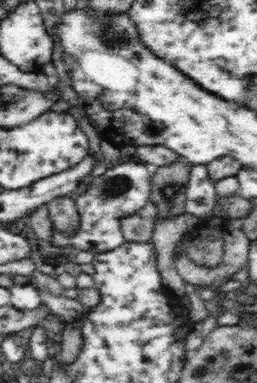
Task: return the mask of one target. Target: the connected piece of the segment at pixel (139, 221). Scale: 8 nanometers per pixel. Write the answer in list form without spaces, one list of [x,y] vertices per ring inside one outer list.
[[[153,202],[147,203],[139,212],[119,218],[125,241],[146,243],[151,240],[157,222],[157,207]]]

